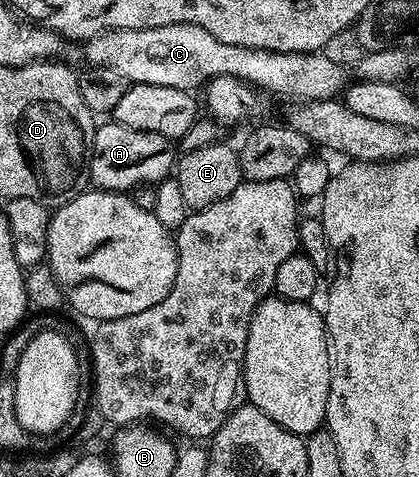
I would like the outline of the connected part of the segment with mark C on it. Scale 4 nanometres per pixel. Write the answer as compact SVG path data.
M173 24L172 26L152 26L151 28L112 28L108 32L99 32L85 41L86 64L91 68L116 70L126 76L130 84L147 84L148 86L172 86L176 90L193 93L194 88L201 89L210 81L220 76L231 76L243 80L265 92L276 92L280 96L295 96L295 101L332 100L347 87L348 70L336 66L321 51L316 52L273 52L248 46L232 46L220 42L216 34L208 34L204 26L195 24Z

